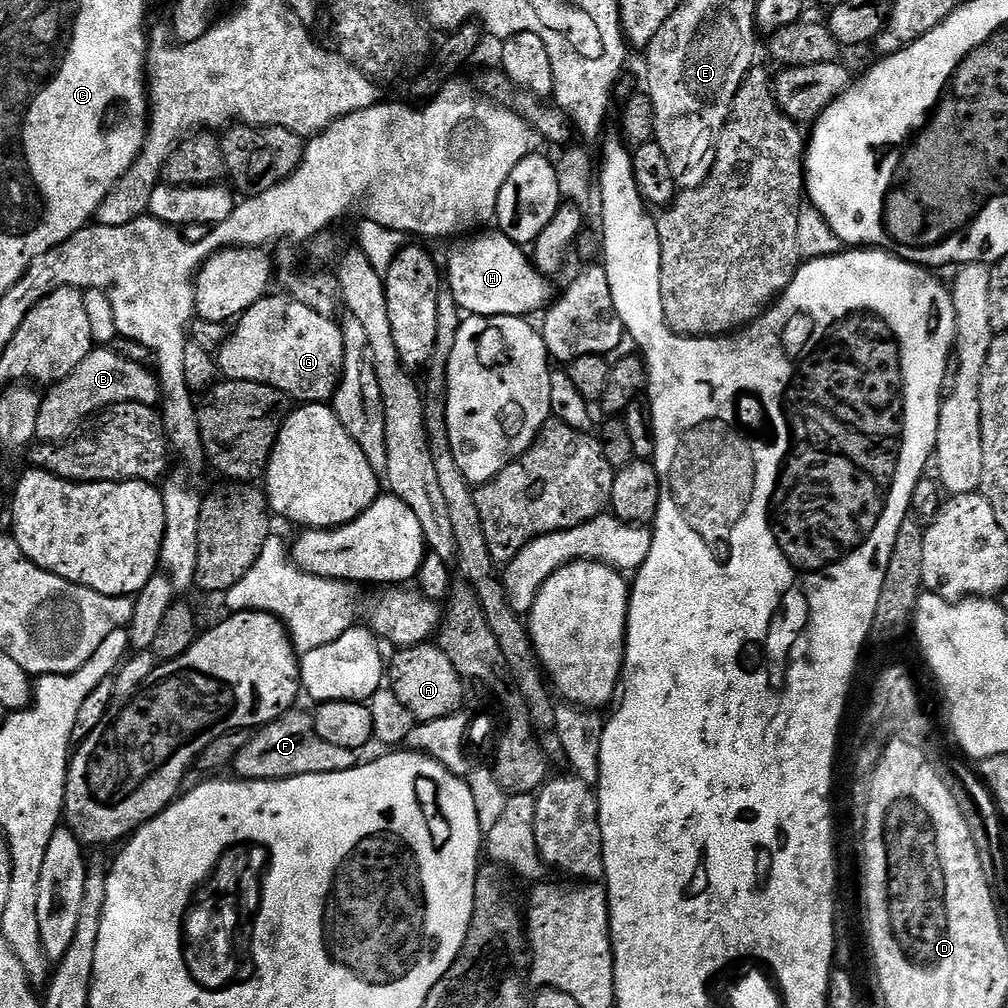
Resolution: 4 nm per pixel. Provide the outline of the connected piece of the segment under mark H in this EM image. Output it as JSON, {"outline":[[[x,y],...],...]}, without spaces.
{"outline":[[[488,230],[477,236],[461,241],[452,252],[446,268],[446,284],[450,286],[455,302],[467,315],[482,317],[529,317],[530,314],[545,311],[554,300],[553,284],[547,277],[537,271],[525,249],[506,238],[499,230]]]}

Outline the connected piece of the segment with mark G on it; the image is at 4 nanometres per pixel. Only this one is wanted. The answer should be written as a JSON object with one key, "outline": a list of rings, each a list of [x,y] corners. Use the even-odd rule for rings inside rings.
{"outline":[[[287,294],[263,296],[239,316],[229,331],[218,353],[218,372],[224,380],[245,380],[277,388],[293,401],[300,400],[296,402],[301,405],[328,404],[344,376],[343,327],[336,320],[322,318],[317,311],[292,300]]]}

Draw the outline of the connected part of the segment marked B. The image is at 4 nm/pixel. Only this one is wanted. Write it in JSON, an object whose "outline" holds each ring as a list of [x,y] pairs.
{"outline":[[[100,346],[72,371],[61,384],[53,384],[40,401],[36,423],[36,440],[45,444],[67,441],[81,427],[87,416],[95,417],[118,404],[159,405],[162,400],[159,379],[140,364],[112,352],[111,347]]]}

